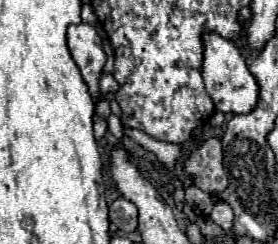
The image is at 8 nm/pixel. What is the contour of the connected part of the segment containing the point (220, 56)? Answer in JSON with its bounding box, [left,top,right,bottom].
[203,34,257,114]

